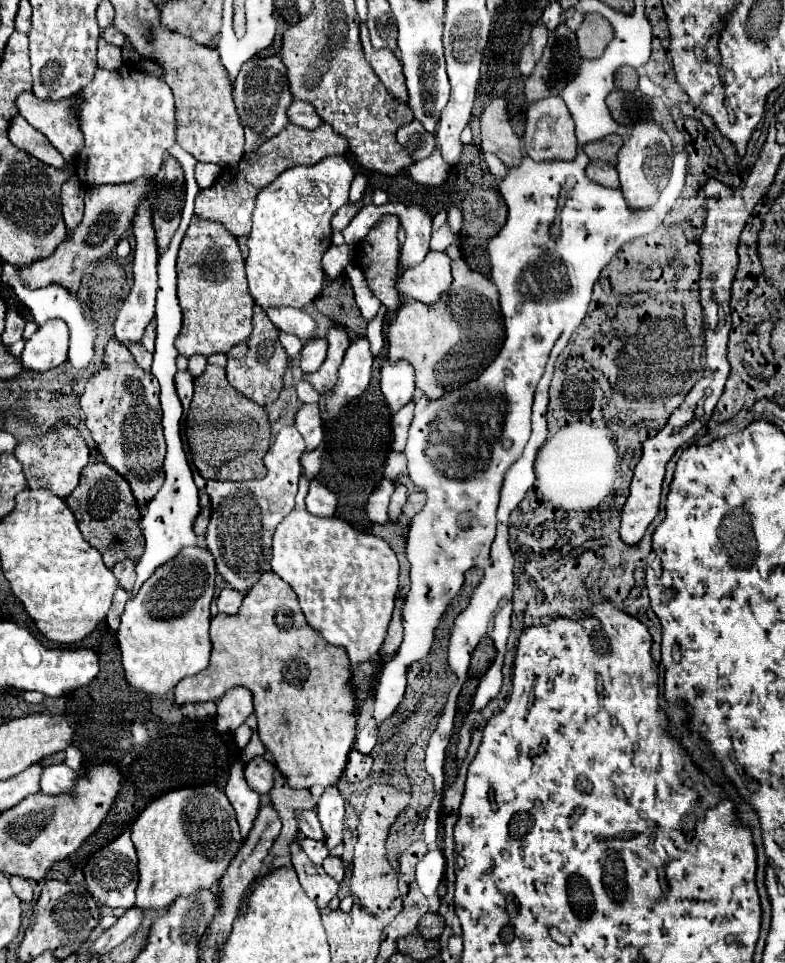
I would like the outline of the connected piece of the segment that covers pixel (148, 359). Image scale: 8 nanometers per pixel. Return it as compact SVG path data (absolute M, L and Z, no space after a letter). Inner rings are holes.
M132 344L130 346L130 352L134 356L134 360L140 364L140 368L144 370L150 370L150 364L152 364L152 354L142 346L142 344Z

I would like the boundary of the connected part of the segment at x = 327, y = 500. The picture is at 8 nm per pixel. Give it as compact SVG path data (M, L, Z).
M312 480L310 492L306 496L306 510L314 516L332 516L336 510L336 498L318 480Z

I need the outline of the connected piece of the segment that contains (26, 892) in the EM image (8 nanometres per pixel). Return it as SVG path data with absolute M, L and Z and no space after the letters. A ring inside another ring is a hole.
M12 876L10 878L10 884L12 884L12 890L16 892L16 896L20 900L32 900L32 886L26 878L20 878L20 876Z

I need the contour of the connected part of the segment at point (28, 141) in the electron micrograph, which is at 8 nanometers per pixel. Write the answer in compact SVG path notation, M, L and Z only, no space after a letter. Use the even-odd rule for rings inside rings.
M16 114L12 118L8 138L18 150L42 160L48 166L54 166L54 168L68 168L70 166L62 158L62 154L50 144L50 140L46 140L46 136L42 136L42 132L32 128L20 114Z

